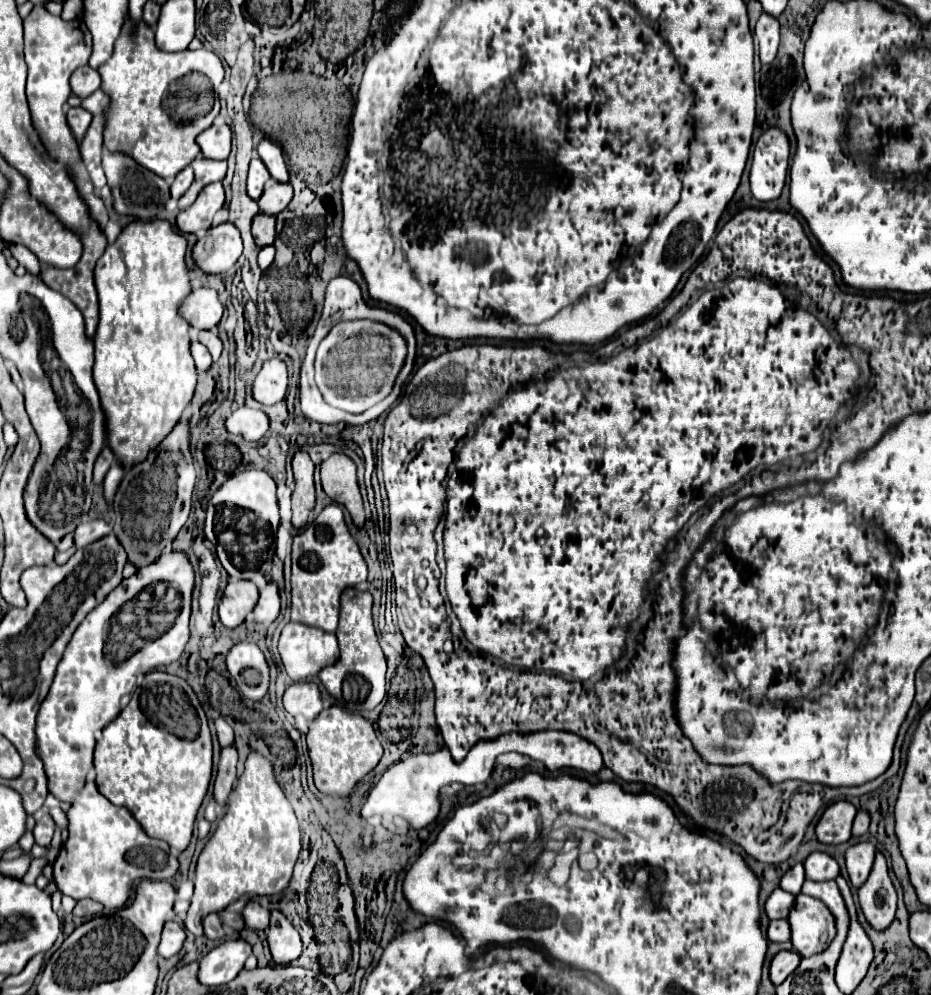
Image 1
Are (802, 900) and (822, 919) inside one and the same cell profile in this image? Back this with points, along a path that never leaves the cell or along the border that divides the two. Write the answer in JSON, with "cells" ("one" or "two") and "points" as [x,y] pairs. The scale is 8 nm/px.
{"cells":"one","points":[[814,906]]}

